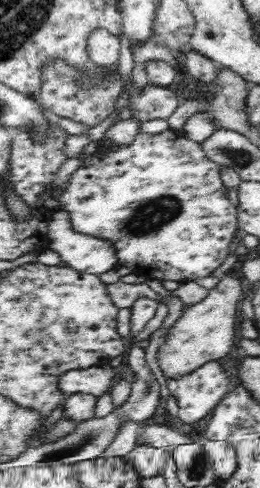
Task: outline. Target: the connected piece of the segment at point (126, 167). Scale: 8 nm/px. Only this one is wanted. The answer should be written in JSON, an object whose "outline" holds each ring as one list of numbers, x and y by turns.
{"outline":[[169,128,159,134,150,135,139,132,135,139,129,145,112,145,108,147,100,147,98,150,83,160,78,169,71,174,68,184,64,191,58,196,54,195,58,201,61,210,68,213,72,230,78,234,87,234,96,239,110,241,110,244,116,249,116,257,118,257,117,267,126,267,132,270,133,274,141,275,146,279,156,279,159,281,173,281,188,283,198,281,202,278,213,277,213,272,224,264,226,258,230,254,229,246,232,237,240,228,238,224,237,205,221,179,221,166,210,160,206,156,201,144,188,140,186,137,175,129]]}

